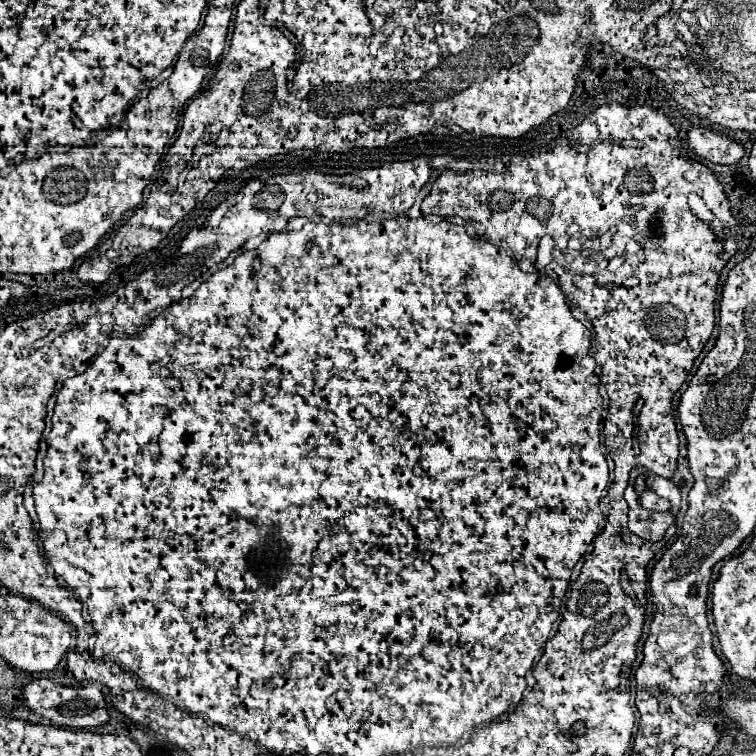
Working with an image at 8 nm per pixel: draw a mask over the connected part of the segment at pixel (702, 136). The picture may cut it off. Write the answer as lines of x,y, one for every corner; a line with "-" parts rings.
691,128
689,148
713,164
737,164
743,158
743,146
711,128

